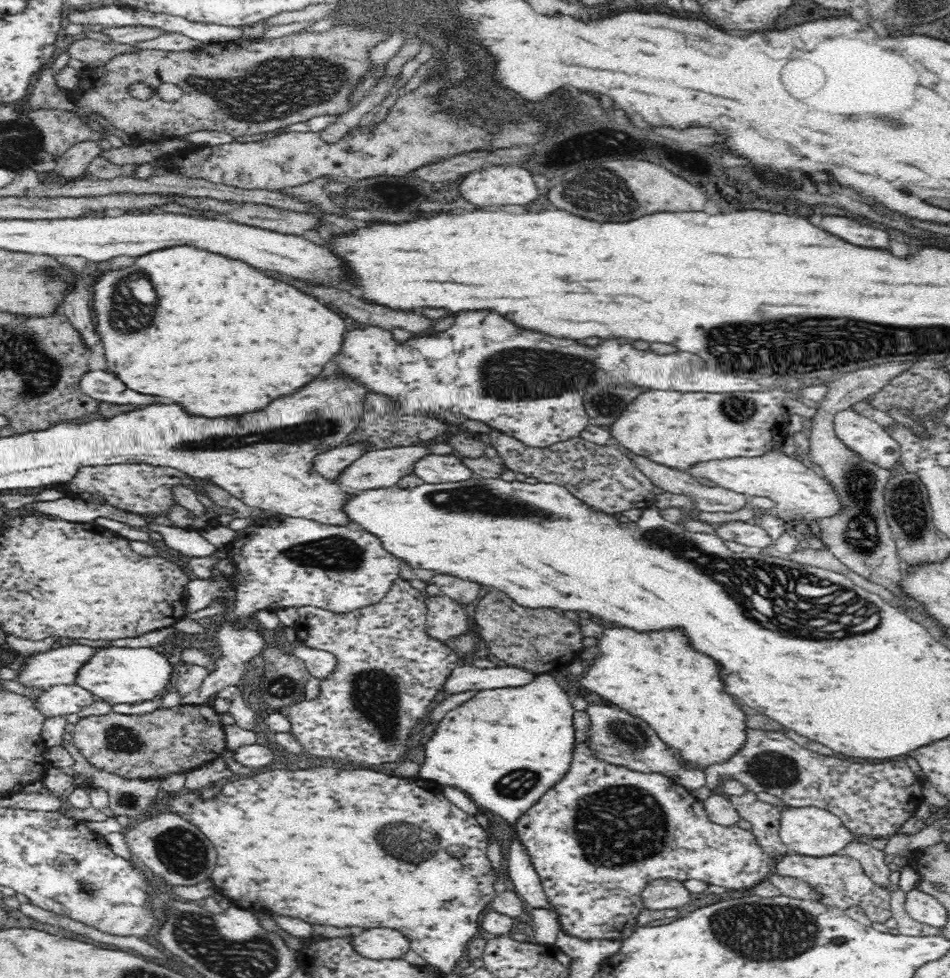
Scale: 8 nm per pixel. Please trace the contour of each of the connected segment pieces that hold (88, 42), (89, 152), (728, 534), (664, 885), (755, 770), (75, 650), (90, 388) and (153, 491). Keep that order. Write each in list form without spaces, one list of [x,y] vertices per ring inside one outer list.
[[[83,38],[74,40],[67,45],[68,56],[79,60],[88,67],[104,66],[114,56],[137,51],[134,45],[116,42],[106,43],[95,39]]]
[[[84,140],[84,142],[70,145],[66,152],[58,156],[54,173],[62,180],[83,178],[88,163],[100,157],[102,150],[98,140]]]
[[[752,521],[720,523],[716,526],[716,534],[726,541],[737,542],[754,550],[762,550],[774,541],[765,528]]]
[[[654,880],[644,888],[644,904],[648,909],[680,908],[690,900],[694,894],[688,892],[682,881]]]
[[[754,728],[745,731],[746,740],[738,752],[723,763],[712,763],[702,769],[708,788],[715,790],[718,776],[732,775],[755,793],[765,791],[777,796],[785,806],[825,808],[839,816],[852,833],[875,838],[899,832],[923,802],[924,780],[916,776],[904,760],[850,760],[840,755],[825,756],[803,748],[784,732]]]
[[[74,643],[68,646],[61,646],[56,648],[53,646],[46,652],[40,652],[39,654],[30,656],[26,662],[18,671],[17,682],[26,686],[27,688],[34,689],[36,692],[38,689],[48,689],[54,685],[70,685],[77,684],[76,678],[78,678],[78,672],[104,648],[112,648],[112,644],[106,644],[106,646],[86,646],[80,643]]]
[[[105,370],[88,371],[82,376],[79,384],[85,395],[91,396],[102,403],[110,403],[119,408],[129,408],[132,405],[148,406],[158,404],[158,396],[140,394],[122,382],[114,373]]]
[[[111,464],[110,466],[80,467],[76,474],[65,483],[56,485],[61,492],[72,499],[89,502],[100,502],[114,506],[118,510],[134,514],[168,514],[172,508],[180,507],[174,500],[174,490],[186,488],[196,494],[204,494],[205,490],[199,480],[188,476],[175,468],[155,467],[150,464]]]

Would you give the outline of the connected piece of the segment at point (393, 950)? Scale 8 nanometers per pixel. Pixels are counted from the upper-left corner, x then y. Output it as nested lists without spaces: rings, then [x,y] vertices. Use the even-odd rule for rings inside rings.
[[[390,928],[362,930],[358,936],[349,938],[355,953],[371,960],[394,960],[409,950],[406,938]]]

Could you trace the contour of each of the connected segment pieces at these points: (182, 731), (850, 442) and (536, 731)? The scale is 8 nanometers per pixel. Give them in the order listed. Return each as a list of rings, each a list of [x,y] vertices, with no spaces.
[[[206,704],[181,705],[141,716],[88,716],[71,724],[69,730],[72,743],[92,765],[126,779],[146,780],[188,771],[223,754],[226,741],[218,715]]]
[[[854,407],[837,412],[834,415],[833,429],[846,448],[853,450],[856,456],[859,456],[864,462],[869,462],[872,466],[877,466],[882,470],[892,470],[902,458],[900,445],[890,435],[890,432],[885,427],[872,421],[872,418],[857,413]]]
[[[540,676],[540,680],[534,680],[534,684],[522,688],[478,692],[470,702],[448,712],[442,722],[438,722],[434,736],[426,742],[426,761],[418,776],[460,788],[478,806],[500,814],[514,827],[518,818],[568,772],[574,752],[572,712],[574,708],[568,702],[568,694],[550,676]]]

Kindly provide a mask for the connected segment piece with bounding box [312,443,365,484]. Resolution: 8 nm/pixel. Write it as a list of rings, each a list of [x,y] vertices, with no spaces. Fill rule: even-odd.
[[[357,443],[332,448],[317,456],[312,465],[313,472],[318,473],[322,480],[326,479],[328,483],[336,484],[346,468],[356,462],[364,452],[365,445]]]

